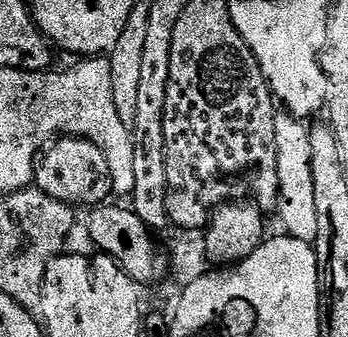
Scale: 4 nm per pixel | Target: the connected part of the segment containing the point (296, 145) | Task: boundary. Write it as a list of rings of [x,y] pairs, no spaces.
[[[278,113],[274,117],[274,149],[278,153],[278,189],[280,202],[278,216],[283,234],[291,239],[306,241],[315,244],[318,237],[318,208],[314,206],[314,168],[310,166],[310,127],[307,122],[301,121],[295,115]]]

